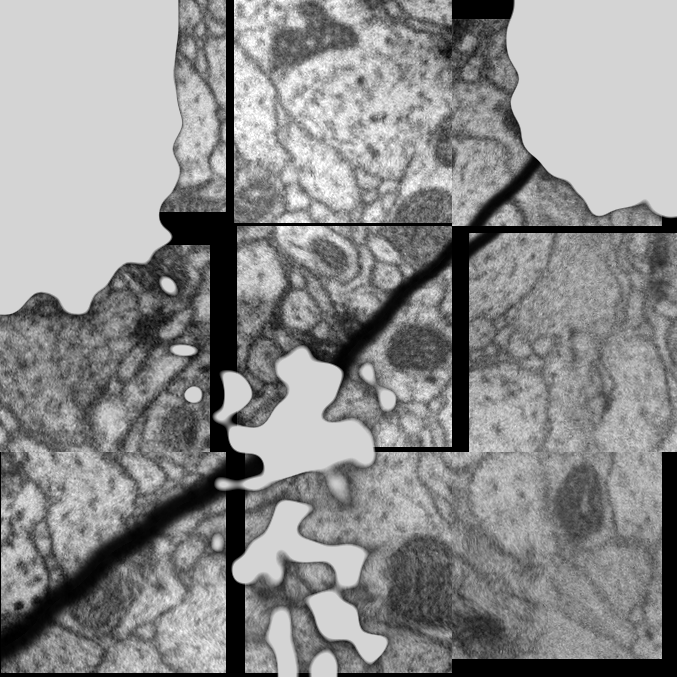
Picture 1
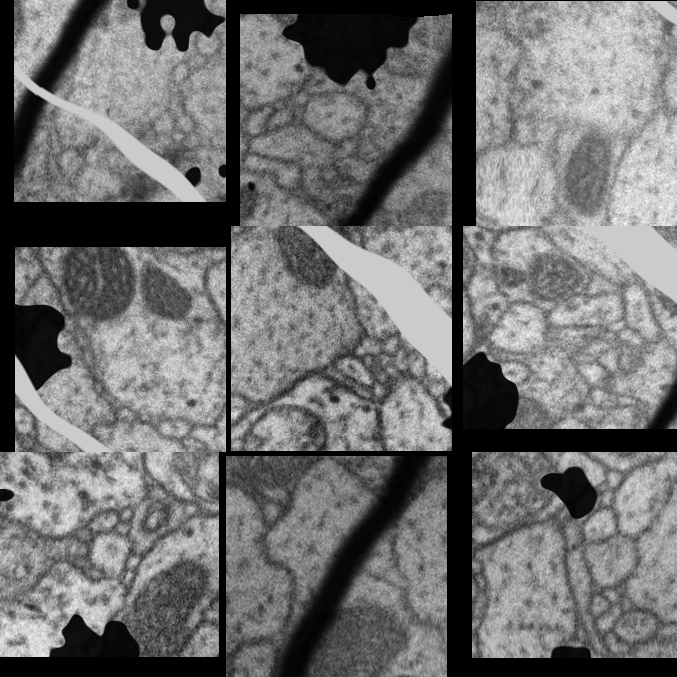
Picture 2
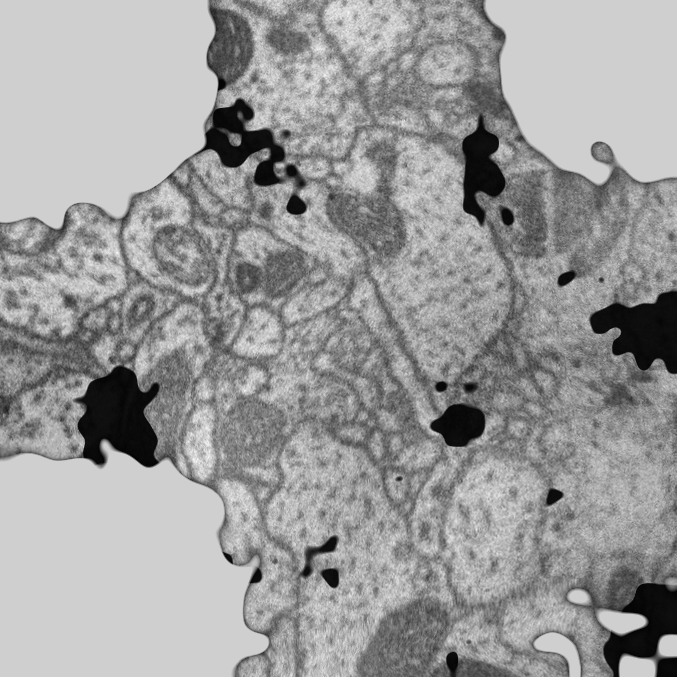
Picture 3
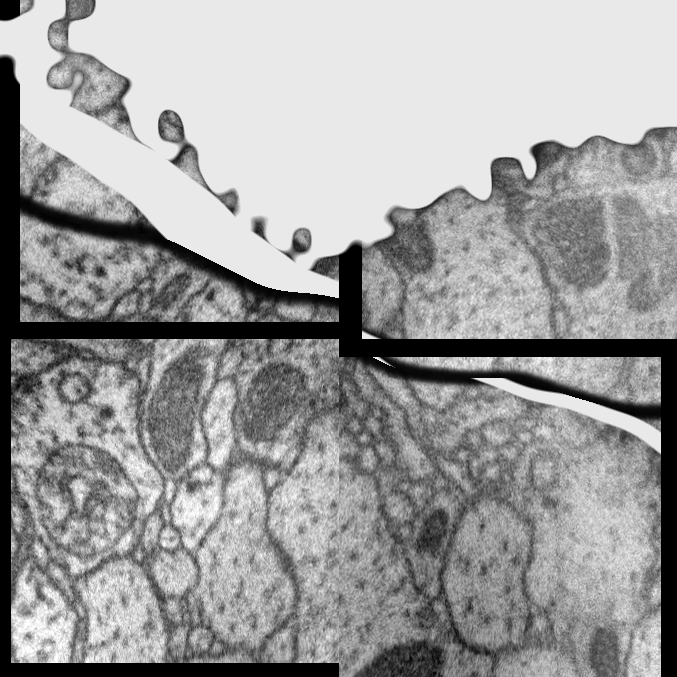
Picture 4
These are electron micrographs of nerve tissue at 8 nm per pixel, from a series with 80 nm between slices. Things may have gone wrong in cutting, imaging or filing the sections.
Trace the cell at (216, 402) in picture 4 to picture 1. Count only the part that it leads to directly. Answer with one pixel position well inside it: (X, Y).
(268, 364)

